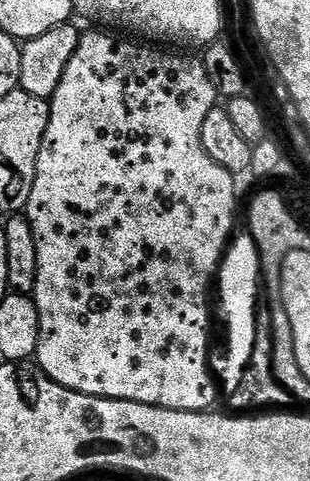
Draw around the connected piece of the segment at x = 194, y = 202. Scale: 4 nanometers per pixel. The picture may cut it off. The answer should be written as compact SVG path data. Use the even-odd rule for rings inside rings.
M107 31L95 32L99 33L84 32L80 36L77 51L73 51L73 59L69 59L69 67L65 67L65 75L61 75L61 83L49 99L49 127L45 131L45 139L41 139L33 191L25 210L33 239L37 243L37 283L33 296L39 316L39 342L35 357L44 375L66 389L90 397L108 397L114 401L132 401L186 413L201 413L210 410L215 401L215 381L209 371L207 351L207 344L211 341L213 293L207 288L210 285L212 288L216 280L233 237L231 228L235 225L236 174L213 163L201 143L201 126L209 111L217 107L217 94L202 60L178 57L175 54L178 52L148 47L131 39L114 41L111 38L114 36Z

